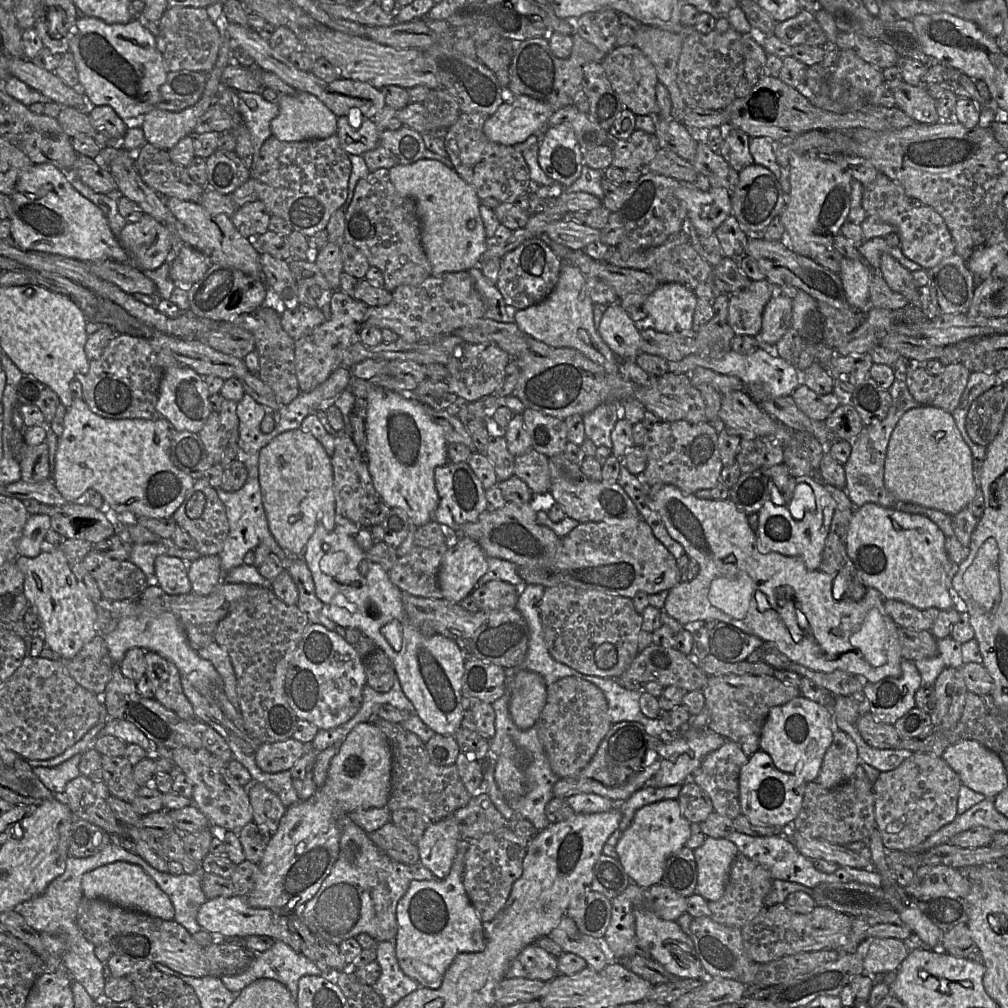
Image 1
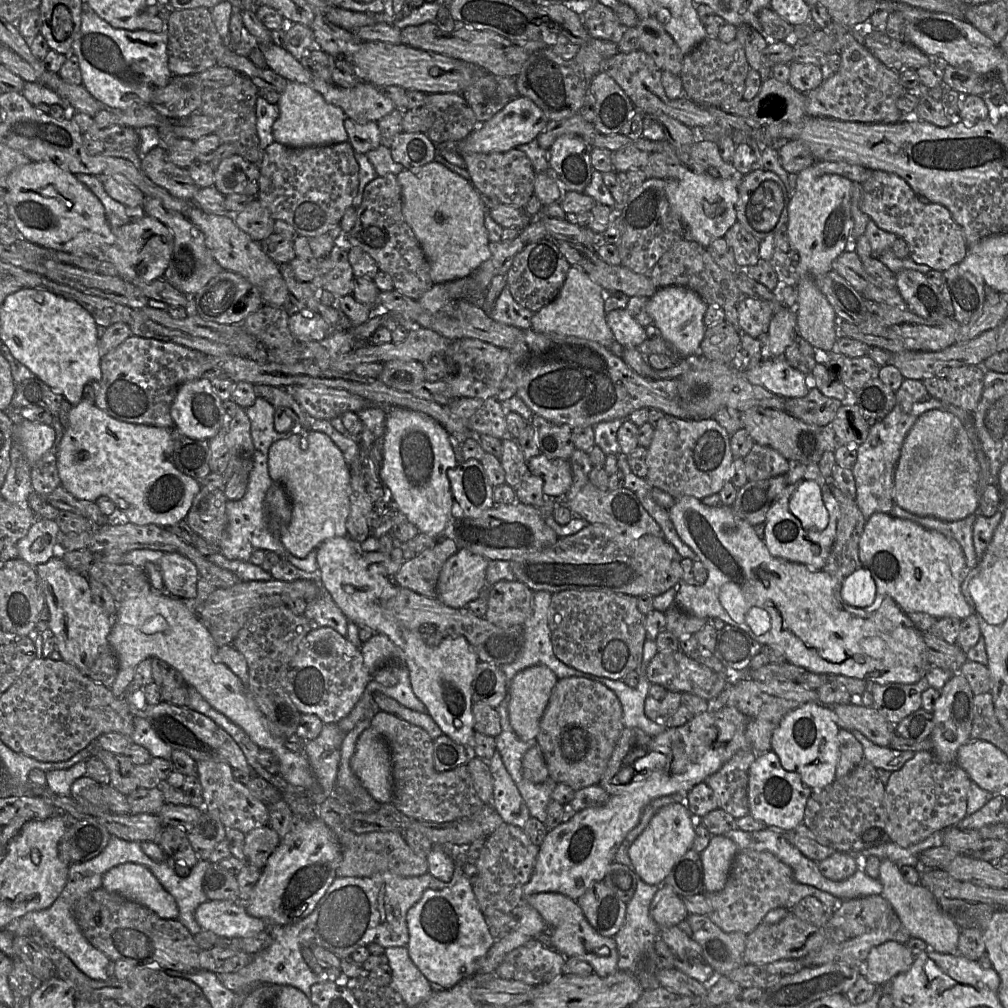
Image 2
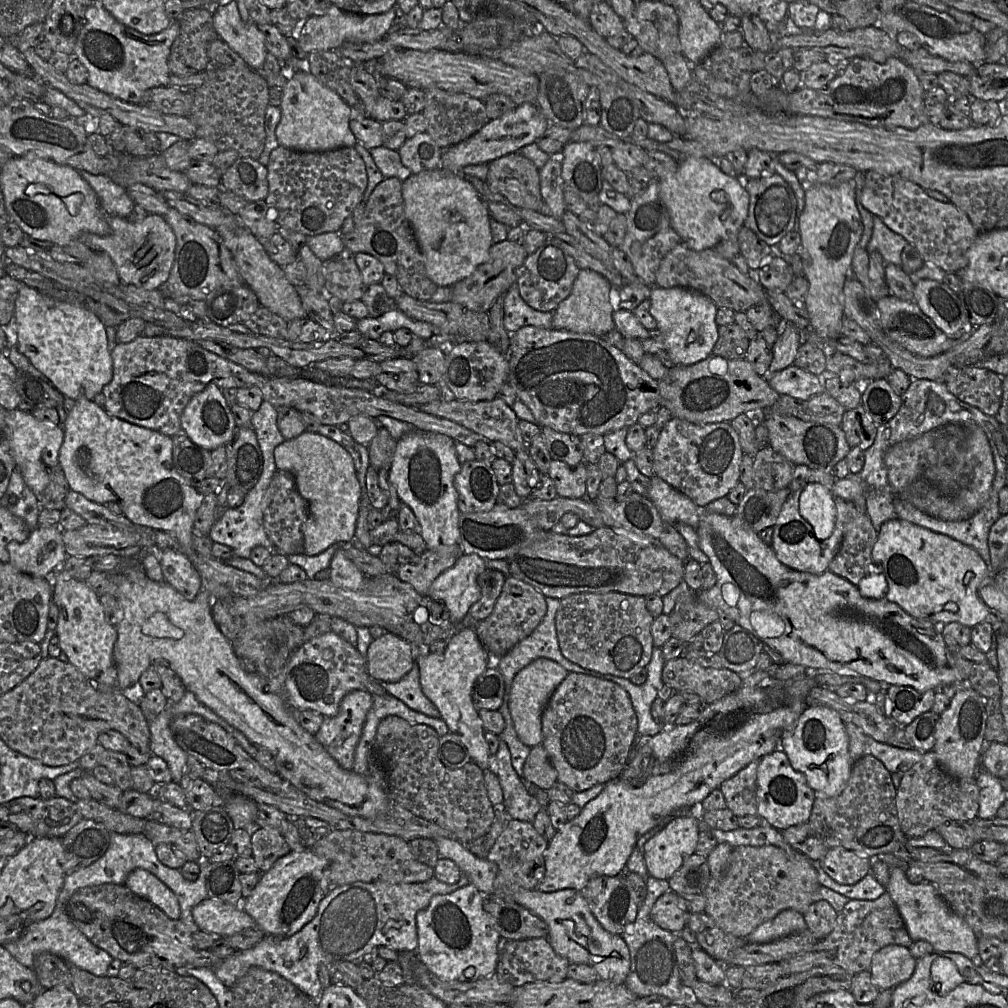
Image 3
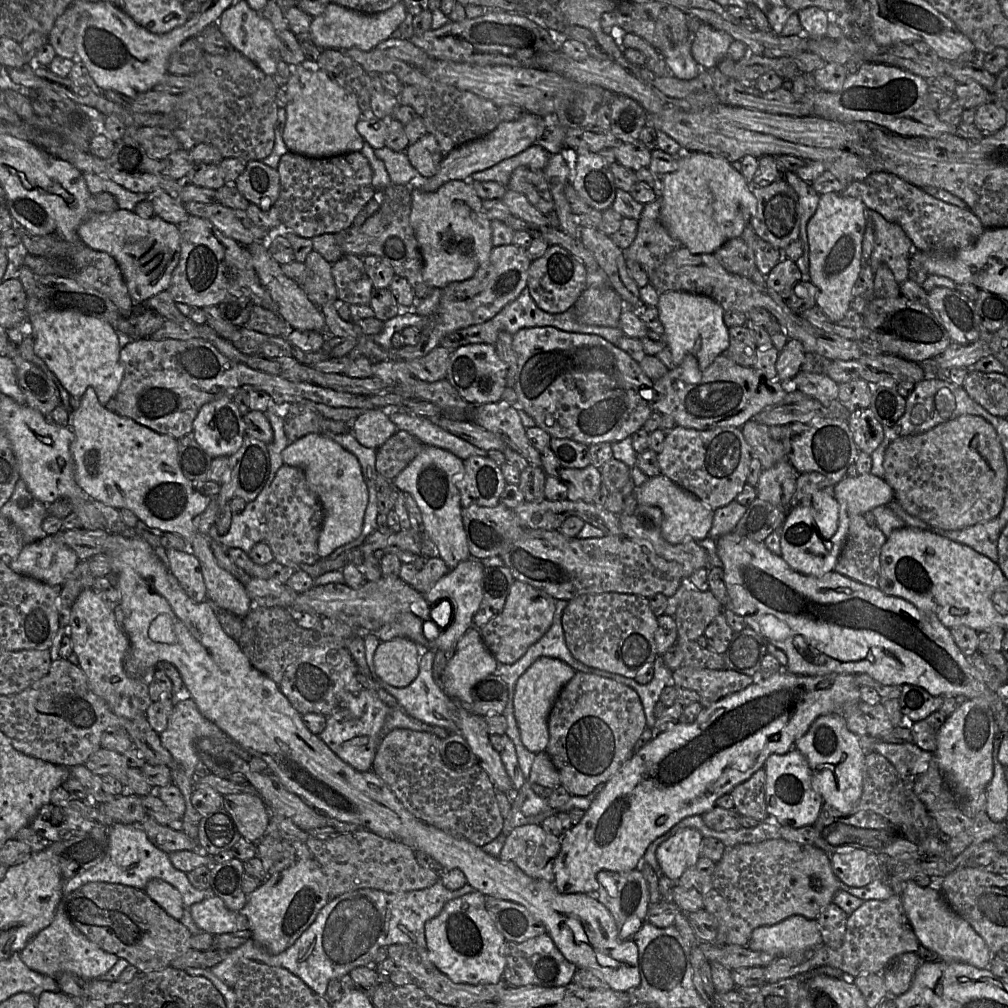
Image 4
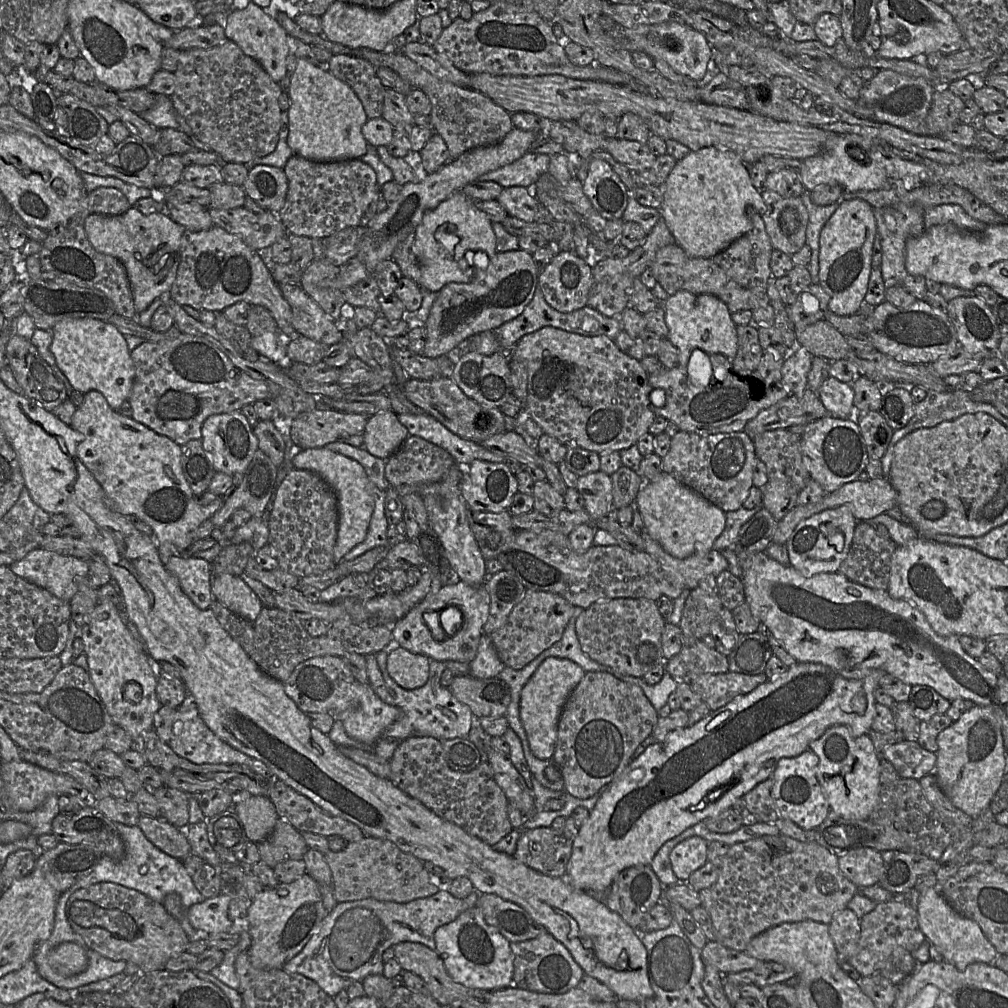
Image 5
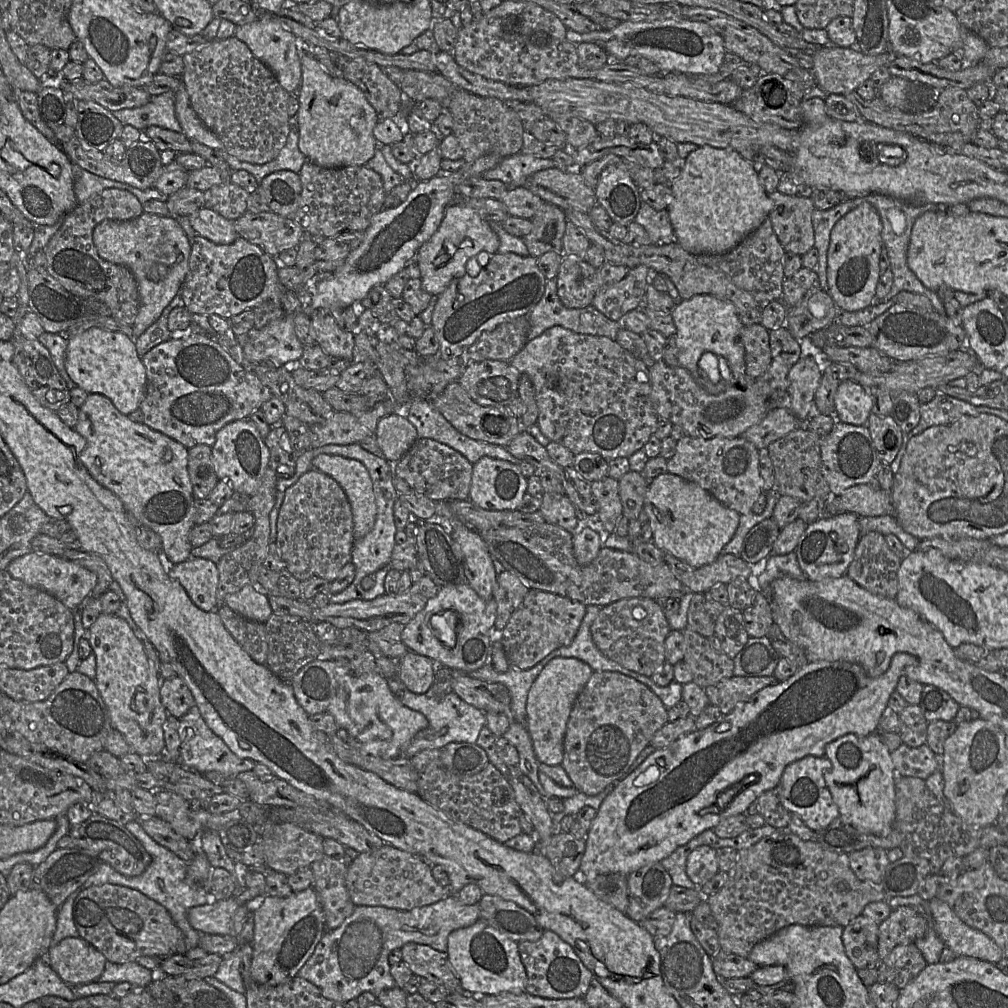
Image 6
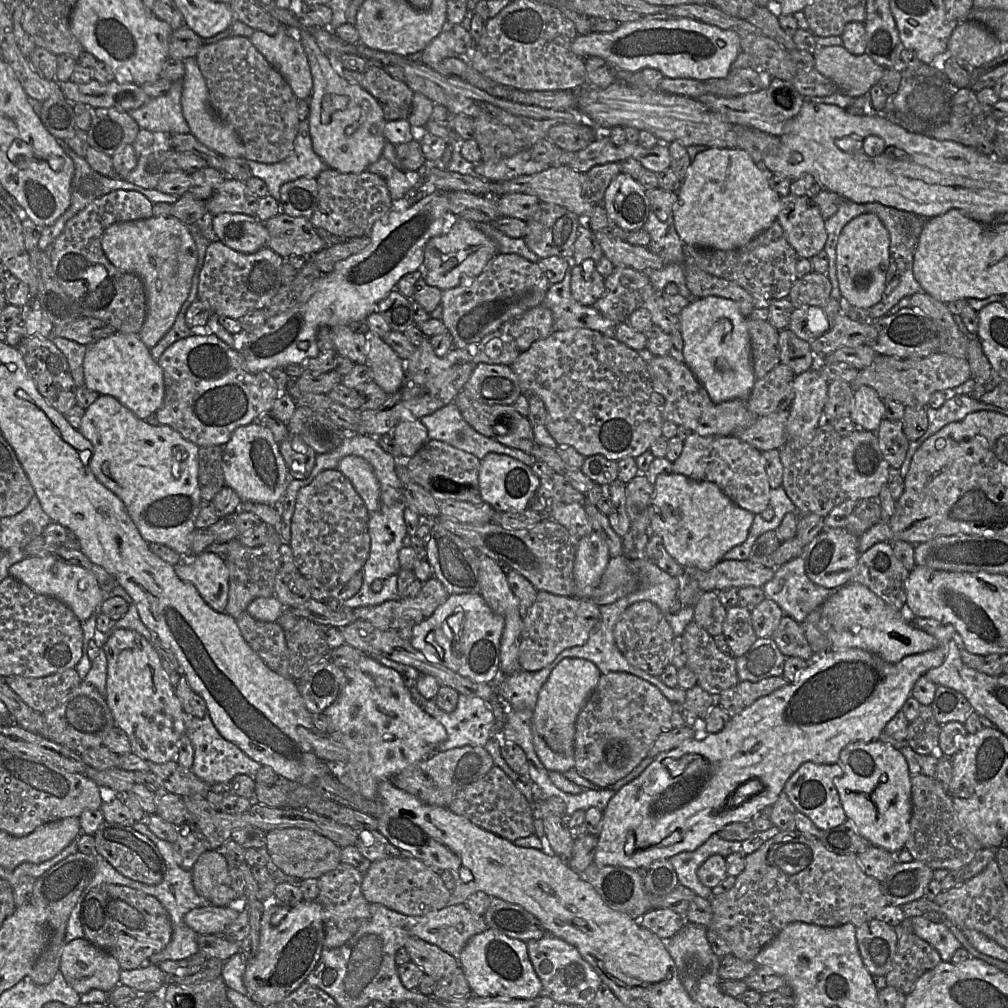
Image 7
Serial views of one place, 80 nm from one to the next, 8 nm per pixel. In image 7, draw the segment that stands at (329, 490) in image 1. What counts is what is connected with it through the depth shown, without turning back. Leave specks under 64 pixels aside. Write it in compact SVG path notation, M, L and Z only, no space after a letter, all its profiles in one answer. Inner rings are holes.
M345 456L339 461L336 470L352 483L370 514L379 508L379 483L371 466L363 458Z

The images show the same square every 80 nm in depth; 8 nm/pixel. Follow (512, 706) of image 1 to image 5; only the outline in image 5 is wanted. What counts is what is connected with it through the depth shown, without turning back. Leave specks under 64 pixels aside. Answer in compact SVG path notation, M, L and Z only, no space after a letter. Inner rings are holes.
M557 657L546 658L524 685L520 698L520 719L532 754L541 760L551 760L557 742L558 721L572 690L586 671L577 663Z

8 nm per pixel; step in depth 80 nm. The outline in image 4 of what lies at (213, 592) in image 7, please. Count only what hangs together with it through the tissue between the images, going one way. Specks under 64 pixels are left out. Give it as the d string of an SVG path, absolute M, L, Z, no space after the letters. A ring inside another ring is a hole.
M167 549L169 571L188 597L196 603L207 600L207 591L199 560L192 553Z

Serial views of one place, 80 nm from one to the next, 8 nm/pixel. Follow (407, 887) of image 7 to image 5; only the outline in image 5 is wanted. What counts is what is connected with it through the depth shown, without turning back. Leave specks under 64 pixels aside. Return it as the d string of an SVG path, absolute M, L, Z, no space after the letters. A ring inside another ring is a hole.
M366 836L360 841L347 843L343 850L329 850L324 853L324 857L332 872L333 892L335 900L338 903L366 898L374 898L379 901L407 903L416 899L432 896L440 889L446 889L445 885L439 885L431 877L420 859L401 850L395 844L385 839Z

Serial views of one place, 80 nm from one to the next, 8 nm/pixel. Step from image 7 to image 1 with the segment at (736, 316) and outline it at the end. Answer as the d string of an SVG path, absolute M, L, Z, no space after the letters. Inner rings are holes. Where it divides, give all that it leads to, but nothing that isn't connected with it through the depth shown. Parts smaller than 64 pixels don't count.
M662 283L647 296L648 325L663 333L692 333L698 297L688 286Z

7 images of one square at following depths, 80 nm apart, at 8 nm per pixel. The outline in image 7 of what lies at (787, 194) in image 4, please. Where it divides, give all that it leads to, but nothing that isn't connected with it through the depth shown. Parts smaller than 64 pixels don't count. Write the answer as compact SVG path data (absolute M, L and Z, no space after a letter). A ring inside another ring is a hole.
M791 194L781 197L776 221L799 257L811 259L824 250L827 241L825 220L809 197Z

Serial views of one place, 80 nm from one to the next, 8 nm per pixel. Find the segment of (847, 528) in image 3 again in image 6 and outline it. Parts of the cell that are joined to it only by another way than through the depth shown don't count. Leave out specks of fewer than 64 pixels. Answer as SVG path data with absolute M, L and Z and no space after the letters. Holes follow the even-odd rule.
M868 532L860 536L846 575L869 592L895 600L901 560L890 549L884 535Z

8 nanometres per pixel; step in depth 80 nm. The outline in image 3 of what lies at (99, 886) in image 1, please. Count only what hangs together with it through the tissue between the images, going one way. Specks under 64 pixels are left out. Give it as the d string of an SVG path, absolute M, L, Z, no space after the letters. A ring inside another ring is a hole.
M137 868L129 873L124 885L134 894L157 906L170 919L180 919L181 911L177 896L154 874Z

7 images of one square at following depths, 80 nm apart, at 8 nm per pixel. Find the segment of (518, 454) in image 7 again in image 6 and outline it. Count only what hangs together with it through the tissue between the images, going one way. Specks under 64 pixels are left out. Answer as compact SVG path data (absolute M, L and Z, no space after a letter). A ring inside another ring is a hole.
M413 399L401 405L399 415L404 416L416 428L419 438L432 439L446 444L461 453L474 464L483 456L512 461L526 462L514 457L504 446L474 440L460 433L429 401Z

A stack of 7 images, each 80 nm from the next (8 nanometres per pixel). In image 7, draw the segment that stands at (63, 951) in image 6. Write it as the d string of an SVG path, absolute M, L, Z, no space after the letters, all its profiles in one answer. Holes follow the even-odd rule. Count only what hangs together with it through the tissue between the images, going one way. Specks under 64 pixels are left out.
M84 938L63 945L59 971L80 995L90 990L110 993L120 984L121 968L117 960Z

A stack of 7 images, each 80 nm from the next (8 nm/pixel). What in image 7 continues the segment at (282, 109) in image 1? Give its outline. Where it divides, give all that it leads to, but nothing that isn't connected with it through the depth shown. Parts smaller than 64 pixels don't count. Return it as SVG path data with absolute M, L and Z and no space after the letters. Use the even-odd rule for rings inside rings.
M311 28L299 29L299 40L308 58L313 90L307 118L314 151L328 168L342 173L361 173L383 154L387 142L383 128L385 117L378 100L360 84L348 81L333 68L318 45Z

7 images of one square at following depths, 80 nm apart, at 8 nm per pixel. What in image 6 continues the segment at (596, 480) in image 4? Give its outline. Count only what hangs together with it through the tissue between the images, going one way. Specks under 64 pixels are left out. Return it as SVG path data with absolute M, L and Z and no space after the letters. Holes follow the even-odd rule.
M606 476L601 480L591 482L591 490L598 501L594 524L601 525L608 532L615 531L623 515L618 480Z

